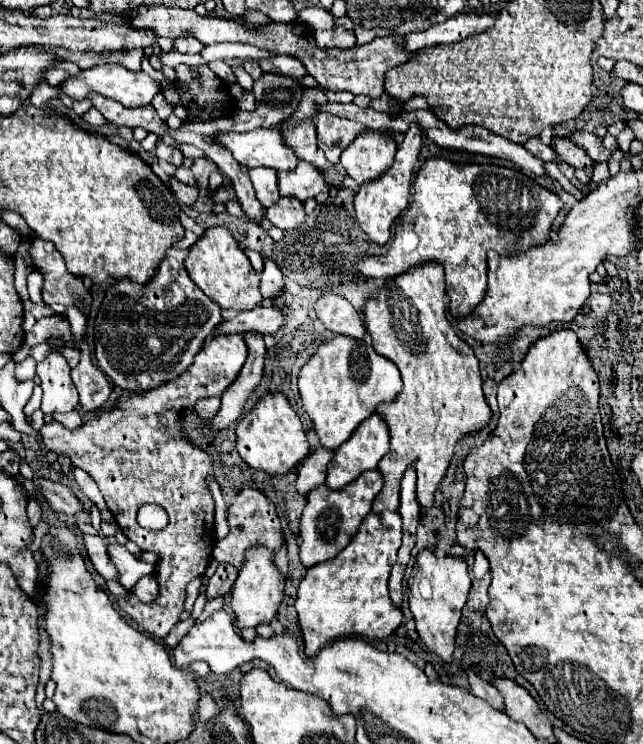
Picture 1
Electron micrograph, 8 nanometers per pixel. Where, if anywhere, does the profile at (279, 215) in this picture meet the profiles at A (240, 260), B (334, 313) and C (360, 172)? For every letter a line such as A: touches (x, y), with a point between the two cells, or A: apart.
A: apart
B: apart
C: apart

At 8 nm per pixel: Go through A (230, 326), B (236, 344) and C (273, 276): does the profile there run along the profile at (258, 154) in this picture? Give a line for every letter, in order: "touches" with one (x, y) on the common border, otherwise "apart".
A: apart
B: apart
C: apart

